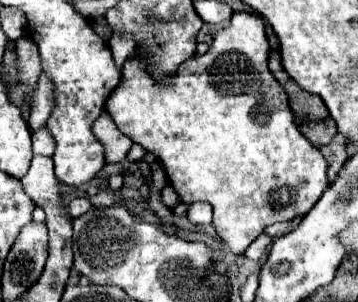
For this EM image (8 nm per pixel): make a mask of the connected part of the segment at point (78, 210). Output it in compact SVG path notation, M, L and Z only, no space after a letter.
M75 198L75 200L69 202L67 210L69 210L69 216L71 216L71 218L79 218L79 216L83 216L85 212L91 210L91 202L89 202L89 198Z

